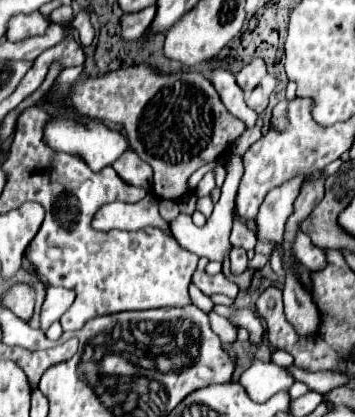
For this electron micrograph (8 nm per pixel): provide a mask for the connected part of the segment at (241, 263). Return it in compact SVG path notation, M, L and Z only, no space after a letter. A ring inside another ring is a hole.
M232 248L232 250L230 250L230 262L232 262L232 274L242 274L242 272L248 268L246 250L242 250L242 248Z

